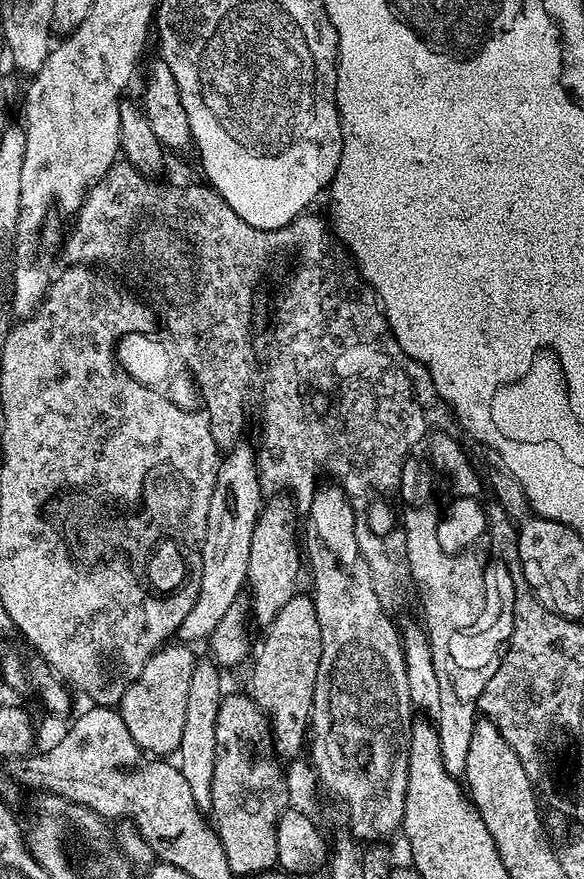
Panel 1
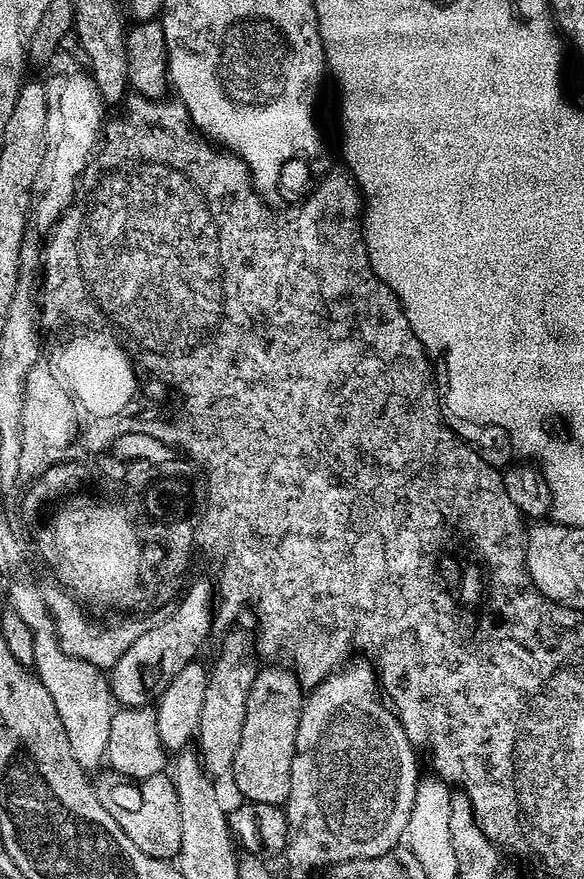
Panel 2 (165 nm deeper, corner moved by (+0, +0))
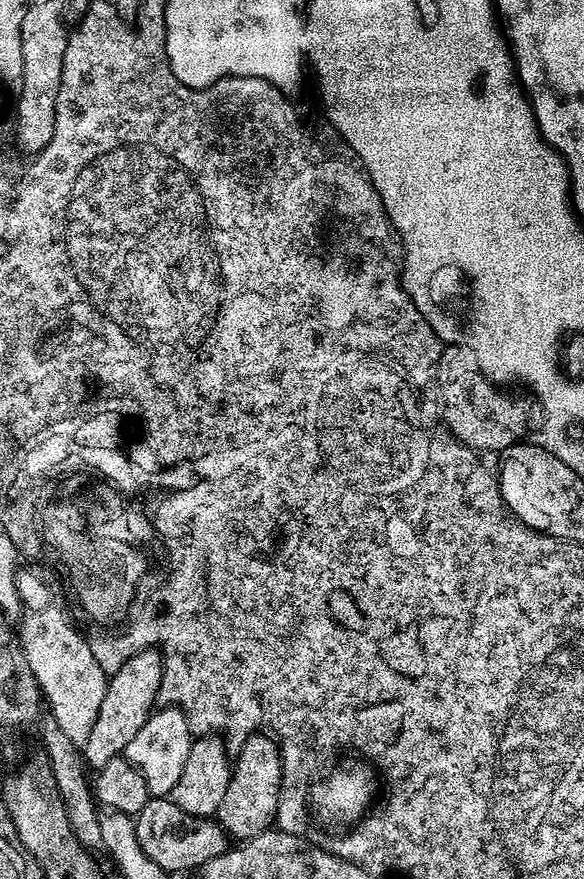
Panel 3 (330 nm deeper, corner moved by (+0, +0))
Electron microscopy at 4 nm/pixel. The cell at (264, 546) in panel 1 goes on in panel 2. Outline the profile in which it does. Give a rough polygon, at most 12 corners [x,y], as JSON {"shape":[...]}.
{"shape":[[232,632],[211,665],[194,737],[209,777],[227,777],[258,671]]}

